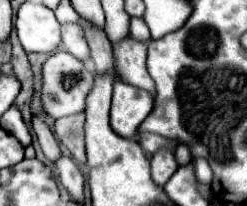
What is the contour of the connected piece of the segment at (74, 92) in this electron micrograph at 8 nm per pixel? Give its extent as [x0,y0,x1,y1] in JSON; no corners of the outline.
[43,52,93,120]

